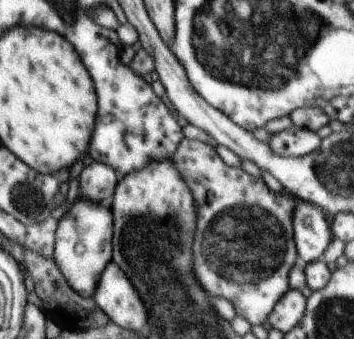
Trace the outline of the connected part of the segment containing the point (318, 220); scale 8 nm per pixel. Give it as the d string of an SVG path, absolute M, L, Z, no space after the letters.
M298 200L293 212L294 241L300 264L321 260L321 255L333 241L331 227L321 208Z

